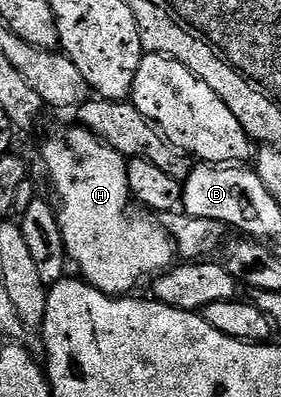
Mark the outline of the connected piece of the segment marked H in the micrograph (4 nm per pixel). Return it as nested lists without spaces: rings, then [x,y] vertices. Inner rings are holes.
[[[81,124],[54,130],[42,146],[42,162],[50,173],[50,182],[58,193],[56,211],[59,230],[66,245],[66,256],[78,265],[77,273],[100,292],[111,296],[126,296],[137,282],[153,279],[176,262],[176,243],[153,213],[143,212],[132,201],[128,184],[128,159],[112,149]]]

